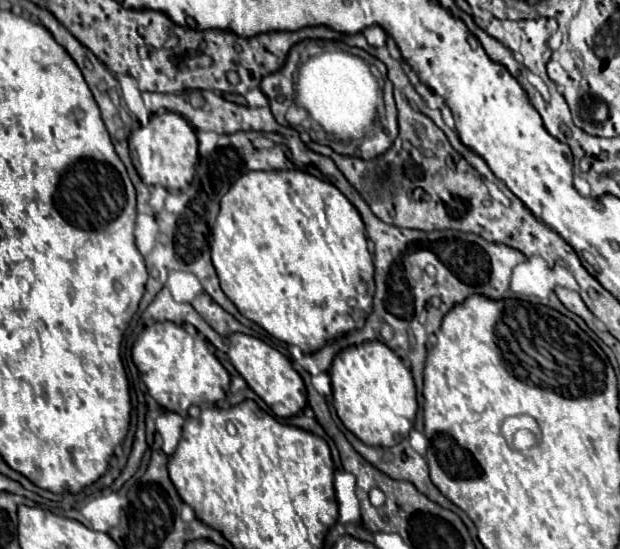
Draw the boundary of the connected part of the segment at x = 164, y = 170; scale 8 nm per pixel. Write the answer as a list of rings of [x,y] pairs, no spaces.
[[[167,112],[161,116],[155,114],[151,116],[147,126],[133,130],[129,136],[129,152],[141,180],[147,186],[163,186],[167,190],[185,188],[193,180],[195,164],[199,160],[195,130],[183,116],[175,112]]]

